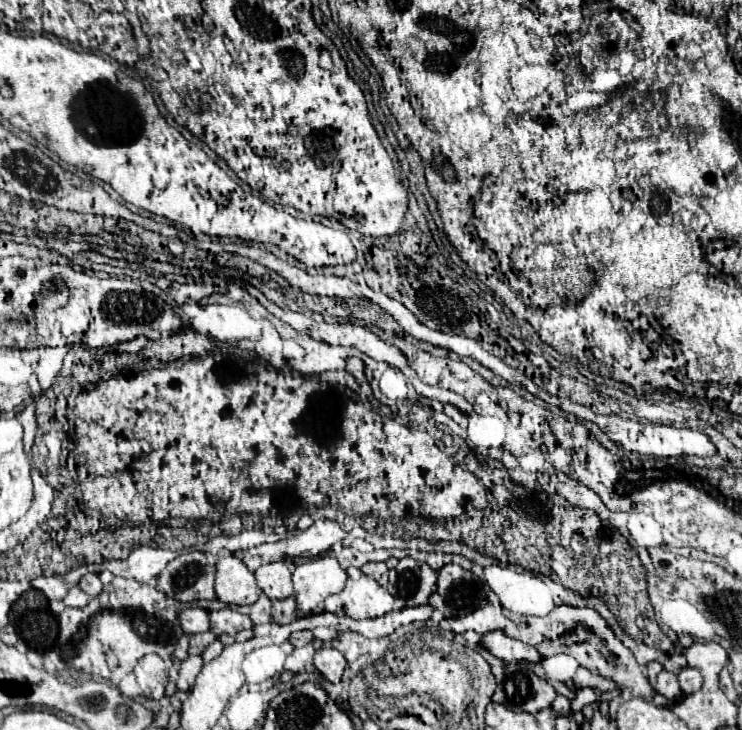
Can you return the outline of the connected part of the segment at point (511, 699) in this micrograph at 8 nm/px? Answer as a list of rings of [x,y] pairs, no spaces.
[[[525,662],[507,664],[501,682],[493,694],[493,702],[507,706],[513,712],[537,714],[549,708],[555,700],[555,690],[549,682],[541,680]]]

